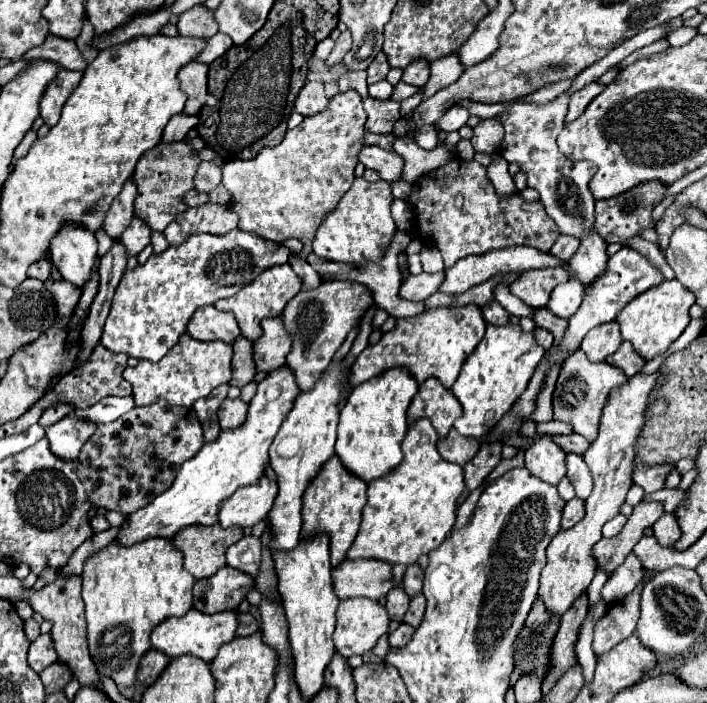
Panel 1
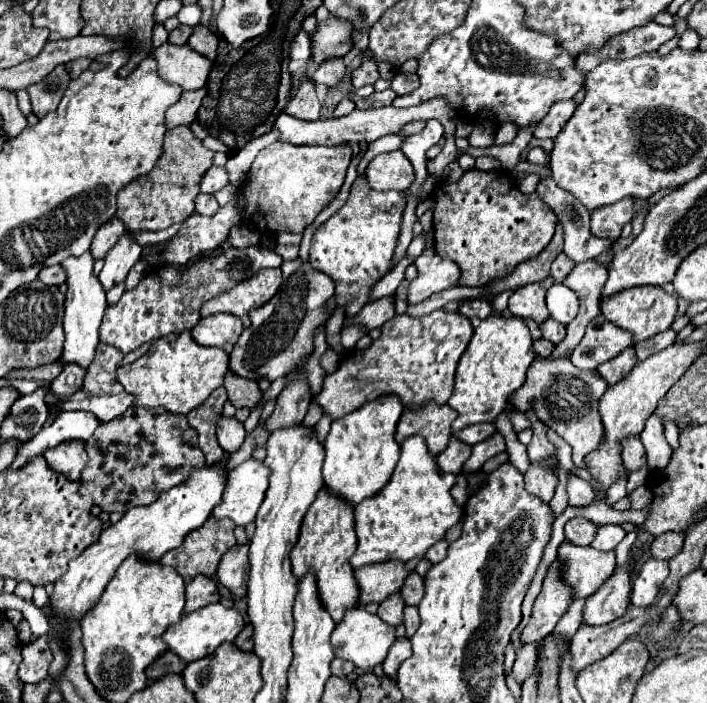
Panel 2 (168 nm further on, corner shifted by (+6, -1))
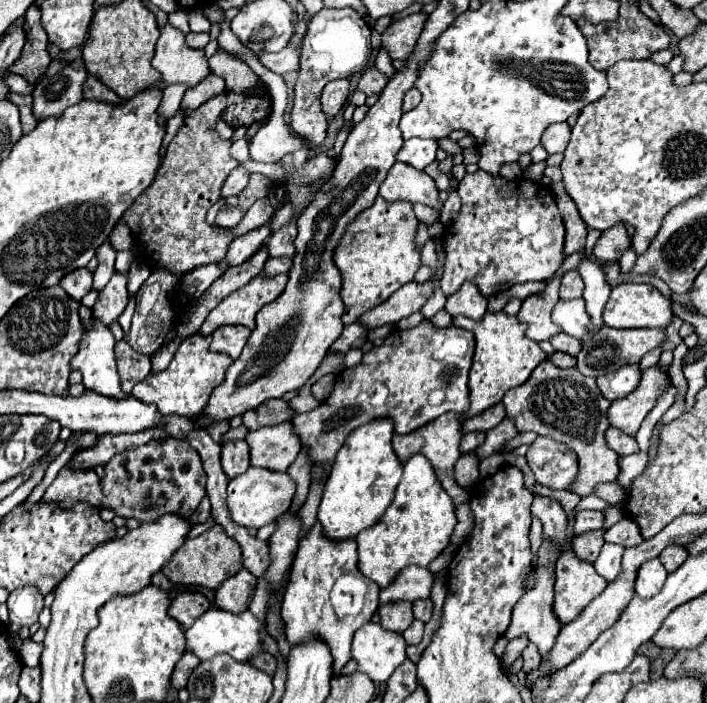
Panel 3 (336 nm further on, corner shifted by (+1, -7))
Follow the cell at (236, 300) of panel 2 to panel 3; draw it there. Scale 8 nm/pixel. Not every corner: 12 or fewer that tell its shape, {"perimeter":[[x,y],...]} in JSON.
{"perimeter":[[287,275],[253,277],[207,315],[199,333],[221,325],[255,329],[257,311],[275,301]]}

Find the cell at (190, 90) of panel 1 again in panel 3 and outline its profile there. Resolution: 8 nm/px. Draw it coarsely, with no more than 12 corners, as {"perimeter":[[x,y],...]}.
{"perimeter":[[169,23],[153,67],[165,83],[195,87],[211,73],[205,51]]}

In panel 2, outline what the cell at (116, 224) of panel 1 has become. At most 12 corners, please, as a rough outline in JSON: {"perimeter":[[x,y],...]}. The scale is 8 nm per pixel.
{"perimeter":[[120,219],[98,229],[92,247],[94,259],[104,259],[126,229]]}

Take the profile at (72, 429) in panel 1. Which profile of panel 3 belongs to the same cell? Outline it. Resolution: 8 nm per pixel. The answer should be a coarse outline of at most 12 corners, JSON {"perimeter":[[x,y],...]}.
{"perimeter":[[65,465],[47,487],[43,501],[73,507],[87,501],[99,507],[95,471]]}

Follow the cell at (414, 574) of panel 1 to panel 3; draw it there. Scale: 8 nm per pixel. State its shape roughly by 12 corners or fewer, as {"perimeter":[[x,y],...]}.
{"perimeter":[[431,599],[413,603],[415,619],[427,623],[433,613]]}

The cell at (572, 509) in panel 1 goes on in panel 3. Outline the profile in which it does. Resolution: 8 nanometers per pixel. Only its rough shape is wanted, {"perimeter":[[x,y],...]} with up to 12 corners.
{"perimeter":[[595,529],[573,537],[579,559],[595,563],[605,531]]}

